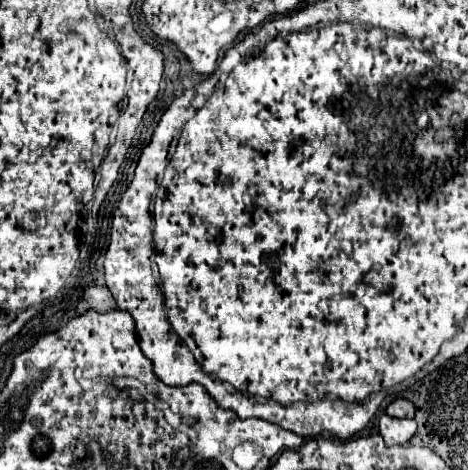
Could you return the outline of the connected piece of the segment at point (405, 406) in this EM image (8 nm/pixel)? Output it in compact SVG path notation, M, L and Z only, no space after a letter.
M394 400L392 404L388 404L386 414L392 418L414 418L414 404L408 400Z

